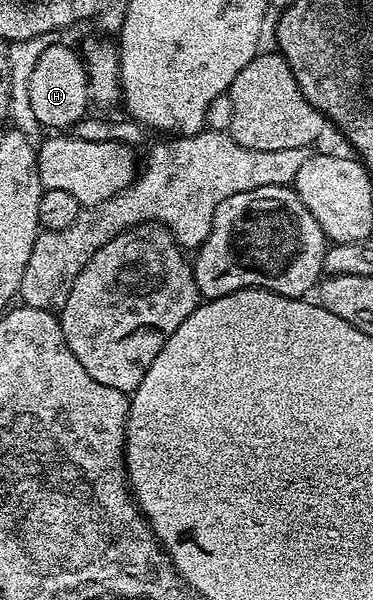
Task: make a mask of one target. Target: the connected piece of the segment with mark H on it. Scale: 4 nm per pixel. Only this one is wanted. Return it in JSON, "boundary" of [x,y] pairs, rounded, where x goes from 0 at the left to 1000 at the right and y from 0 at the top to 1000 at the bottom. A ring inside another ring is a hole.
{"boundary":[[[158,70],[126,73],[78,133],[78,162],[88,188],[115,213],[169,220],[201,212],[236,188],[239,178],[233,117],[223,112],[214,85],[204,78],[198,83],[190,77],[166,77]]]}

